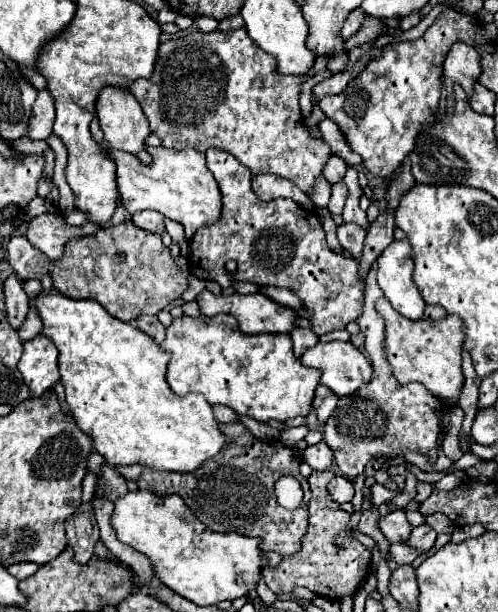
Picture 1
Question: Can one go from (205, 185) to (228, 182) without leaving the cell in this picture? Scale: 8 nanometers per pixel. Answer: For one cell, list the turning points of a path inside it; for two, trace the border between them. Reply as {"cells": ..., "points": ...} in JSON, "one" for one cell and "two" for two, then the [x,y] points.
{"cells":"two","points":[[190,240],[199,227],[215,222],[221,216],[221,194],[213,174],[207,167],[206,154]]}

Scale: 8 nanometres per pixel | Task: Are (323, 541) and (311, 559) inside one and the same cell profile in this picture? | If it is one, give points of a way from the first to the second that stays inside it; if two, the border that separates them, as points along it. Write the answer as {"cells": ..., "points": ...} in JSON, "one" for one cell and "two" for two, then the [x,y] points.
{"cells":"one","points":[[313,559]]}

